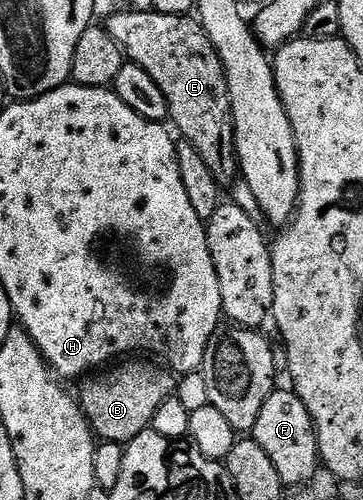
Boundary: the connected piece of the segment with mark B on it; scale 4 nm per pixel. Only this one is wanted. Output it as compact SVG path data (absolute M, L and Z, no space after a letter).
M129 362L126 366L116 366L109 368L114 370L94 373L80 383L79 405L89 427L101 442L127 444L152 427L155 412L159 412L159 404L163 404L163 400L174 393L175 378L172 373L164 369L156 370L145 362Z

